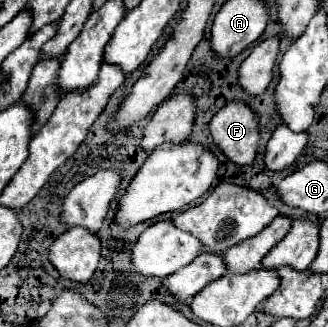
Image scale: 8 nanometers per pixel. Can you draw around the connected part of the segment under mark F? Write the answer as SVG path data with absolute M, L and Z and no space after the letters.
M244 101L226 103L210 121L210 133L226 157L238 165L250 165L260 145L258 113Z

